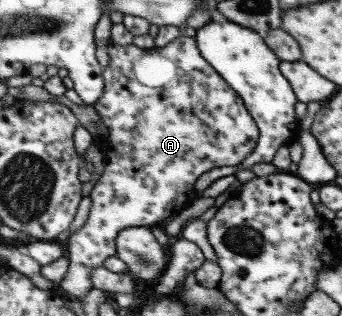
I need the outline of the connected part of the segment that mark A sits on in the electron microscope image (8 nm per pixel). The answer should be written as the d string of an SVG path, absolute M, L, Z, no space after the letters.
M179 35L175 37L171 42L168 42L162 47L151 47L149 49L141 49L133 45L133 43L127 45L117 45L110 43L106 46L108 63L105 68L102 69L103 78L103 90L101 96L92 104L96 113L101 118L103 126L107 128L107 139L111 144L111 150L105 150L104 160L105 165L101 176L98 177L95 184L90 190L91 206L87 215L85 223L75 231L72 235L68 236L67 243L65 244L65 255L69 259L67 270L61 278L58 286L70 293L75 297L83 296L86 292L89 292L92 288L92 282L90 279L90 270L92 268L99 268L102 266L105 258L113 256L115 254L115 248L113 241L117 236L117 233L127 227L149 227L165 218L178 216L182 207L187 206L198 196L193 188L195 180L211 170L211 168L221 168L221 166L235 166L238 165L256 145L258 139L258 128L255 121L249 116L241 97L225 83L225 80L215 73L215 70L209 66L209 63L200 55L197 50L196 42L194 38L189 36Z

